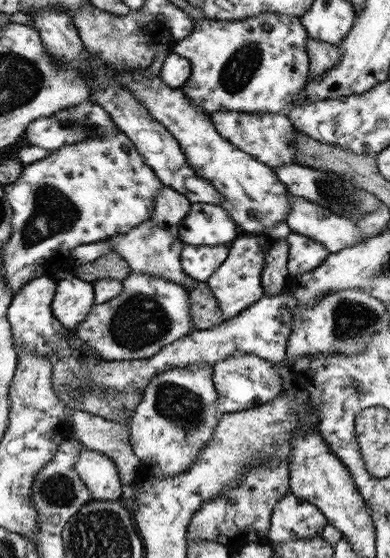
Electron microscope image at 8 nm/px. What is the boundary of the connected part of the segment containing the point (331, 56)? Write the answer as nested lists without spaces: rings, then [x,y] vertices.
[[[317,38],[307,39],[307,53],[309,54],[309,78],[326,75],[342,58],[338,45],[322,42]]]

